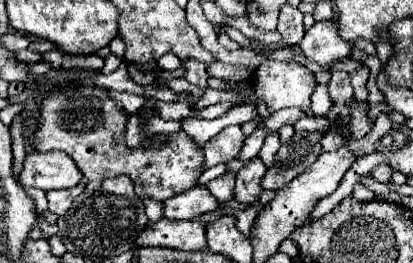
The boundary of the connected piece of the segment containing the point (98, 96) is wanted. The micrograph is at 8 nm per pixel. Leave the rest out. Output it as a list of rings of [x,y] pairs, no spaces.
[[[67,86],[57,94],[41,98],[37,128],[29,134],[27,144],[35,152],[63,150],[67,152],[87,180],[105,180],[121,174],[131,176],[141,200],[153,198],[163,202],[175,194],[181,194],[193,186],[205,170],[205,156],[191,136],[183,130],[173,134],[155,134],[151,144],[127,148],[125,146],[125,124],[129,114],[115,102],[105,88],[99,86]]]

